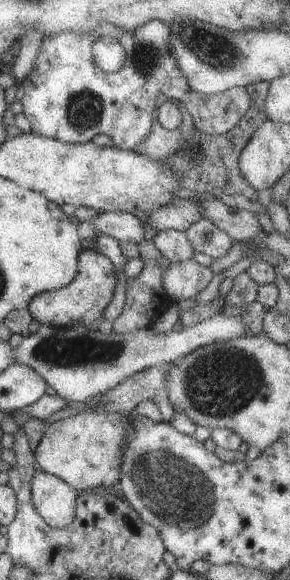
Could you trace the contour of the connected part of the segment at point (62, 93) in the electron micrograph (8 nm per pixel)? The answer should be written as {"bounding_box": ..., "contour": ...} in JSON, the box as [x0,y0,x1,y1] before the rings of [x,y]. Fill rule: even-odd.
{"bounding_box":[22,20,251,151],"contour":[[[152,20],[129,32],[113,24],[103,24],[97,30],[83,36],[79,36],[77,32],[62,32],[59,36],[43,38],[39,54],[33,62],[33,68],[22,82],[23,90],[25,90],[25,96],[22,99],[23,114],[31,123],[32,132],[64,143],[81,144],[91,142],[95,134],[105,134],[113,140],[115,147],[135,151],[138,144],[143,144],[143,140],[151,134],[154,113],[157,112],[160,103],[167,100],[178,101],[184,105],[192,116],[194,128],[199,132],[205,132],[207,136],[215,136],[215,134],[221,136],[235,128],[251,106],[251,97],[246,87],[233,87],[210,95],[194,92],[189,88],[183,72],[179,70],[175,56],[171,54],[170,38],[169,25],[159,20]],[[101,37],[113,37],[123,45],[127,60],[121,70],[111,73],[103,72],[93,60],[91,45]]]}

